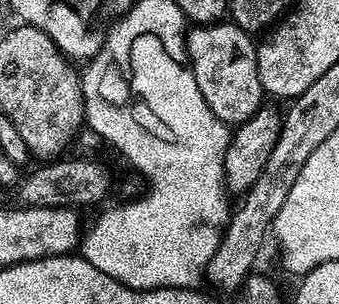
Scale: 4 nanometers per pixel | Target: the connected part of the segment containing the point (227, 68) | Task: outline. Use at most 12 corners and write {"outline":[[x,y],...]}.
{"outline":[[231,22],[184,36],[195,82],[220,121],[264,102],[257,47]]}

